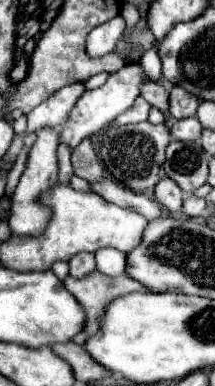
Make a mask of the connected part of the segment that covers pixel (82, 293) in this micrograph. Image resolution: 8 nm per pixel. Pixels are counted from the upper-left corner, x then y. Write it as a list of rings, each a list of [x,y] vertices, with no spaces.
[[[94,270],[90,276],[84,276],[82,280],[76,280],[74,276],[66,276],[64,286],[74,298],[82,304],[86,312],[86,322],[80,334],[76,334],[72,340],[76,344],[82,344],[86,338],[90,338],[94,332],[98,332],[100,318],[106,310],[106,306],[122,294],[146,290],[140,282],[128,278],[128,276],[102,276],[102,272]]]

